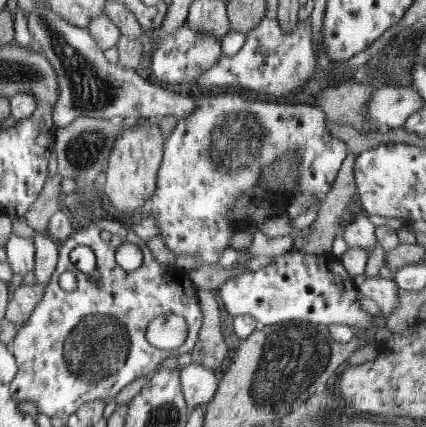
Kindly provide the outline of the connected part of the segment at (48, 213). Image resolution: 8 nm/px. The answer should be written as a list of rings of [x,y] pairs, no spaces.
[[[58,173],[48,177],[38,199],[24,213],[23,217],[32,229],[42,231],[52,215],[60,210],[60,195],[62,195],[60,185],[62,180],[63,177]]]

